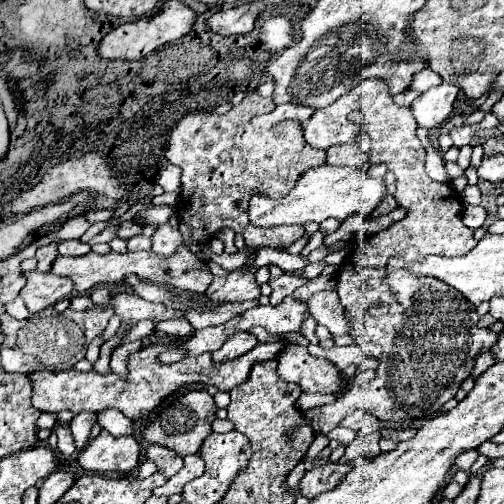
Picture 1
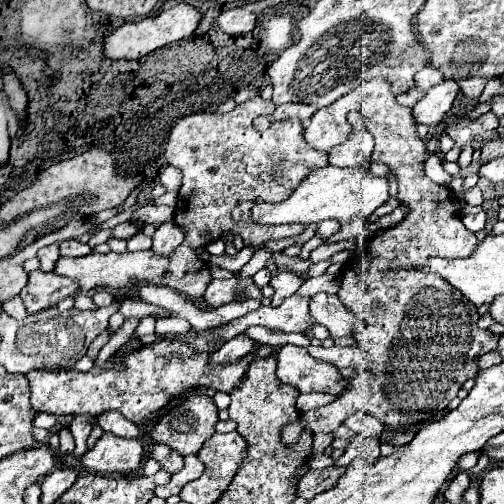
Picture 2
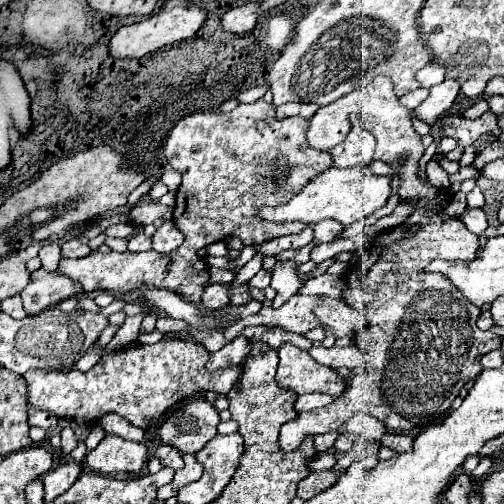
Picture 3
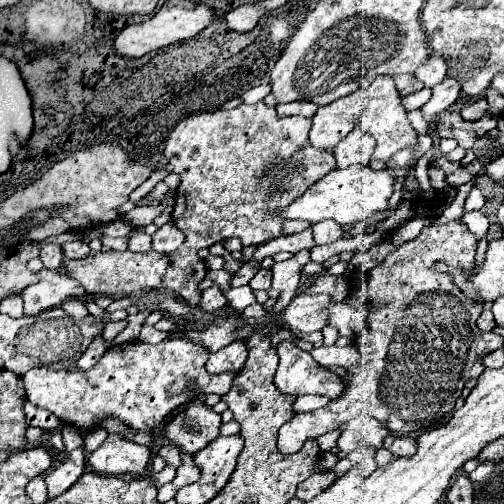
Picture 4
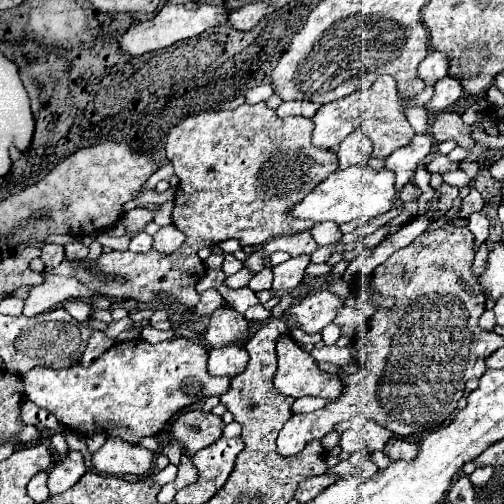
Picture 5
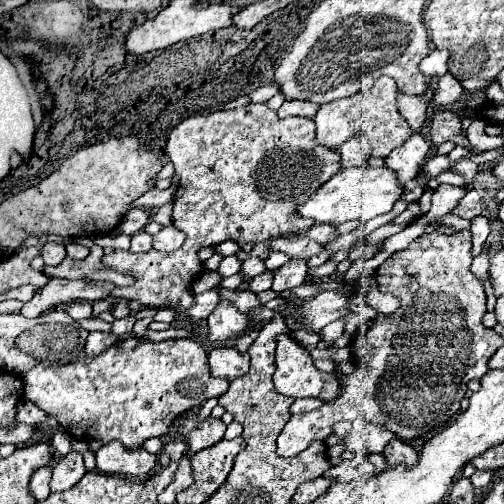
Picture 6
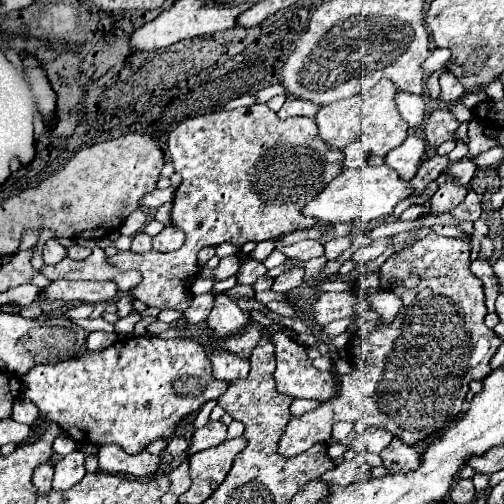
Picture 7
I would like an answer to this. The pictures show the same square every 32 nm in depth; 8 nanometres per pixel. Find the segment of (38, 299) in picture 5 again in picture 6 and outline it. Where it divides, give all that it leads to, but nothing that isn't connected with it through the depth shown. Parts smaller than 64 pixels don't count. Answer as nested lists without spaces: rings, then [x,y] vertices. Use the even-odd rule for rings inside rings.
[[[48,278],[48,284],[42,288],[36,288],[34,296],[24,304],[22,314],[26,318],[36,318],[48,310],[52,310],[58,304],[72,302],[72,300],[100,300],[108,298],[110,290],[114,286],[110,282],[96,282],[96,284],[84,284],[84,280],[68,280],[68,278]]]

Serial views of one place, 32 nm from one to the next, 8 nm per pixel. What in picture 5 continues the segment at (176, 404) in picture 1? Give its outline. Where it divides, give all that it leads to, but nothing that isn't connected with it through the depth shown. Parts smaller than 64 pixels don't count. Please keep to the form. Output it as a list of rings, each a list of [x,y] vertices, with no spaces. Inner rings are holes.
[[[198,404],[188,406],[188,410],[182,410],[174,424],[170,426],[168,434],[172,440],[180,442],[186,454],[196,454],[198,450],[210,446],[216,442],[222,434],[224,422],[220,416],[212,412],[204,412],[198,408]]]

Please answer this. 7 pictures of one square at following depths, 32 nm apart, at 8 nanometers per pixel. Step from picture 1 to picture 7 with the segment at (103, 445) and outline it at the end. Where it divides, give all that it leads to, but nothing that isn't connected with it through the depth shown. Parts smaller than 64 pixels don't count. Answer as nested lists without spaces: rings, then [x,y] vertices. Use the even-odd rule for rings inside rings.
[[[118,444],[100,446],[98,450],[98,470],[108,474],[128,474],[128,476],[150,476],[158,470],[160,456],[152,456],[146,450],[140,454],[128,454]]]

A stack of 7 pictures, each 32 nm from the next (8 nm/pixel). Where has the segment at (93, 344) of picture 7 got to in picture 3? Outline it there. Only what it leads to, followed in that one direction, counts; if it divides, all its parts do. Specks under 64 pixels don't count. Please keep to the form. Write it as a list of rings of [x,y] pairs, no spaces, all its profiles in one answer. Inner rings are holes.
[[[90,348],[90,350],[76,362],[76,368],[78,368],[80,372],[88,372],[88,370],[100,360],[100,352],[102,352],[102,348]]]

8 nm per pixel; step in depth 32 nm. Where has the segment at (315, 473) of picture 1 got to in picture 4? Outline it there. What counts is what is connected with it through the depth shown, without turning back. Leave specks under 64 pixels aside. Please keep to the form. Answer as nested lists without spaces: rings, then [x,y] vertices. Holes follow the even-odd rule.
[[[318,472],[318,474],[312,474],[308,480],[304,480],[304,482],[300,482],[298,484],[298,492],[296,492],[296,496],[300,498],[300,500],[310,500],[310,498],[314,498],[316,494],[320,494],[322,490],[326,490],[328,486],[332,486],[334,482],[336,482],[336,474],[332,474],[332,472]]]

